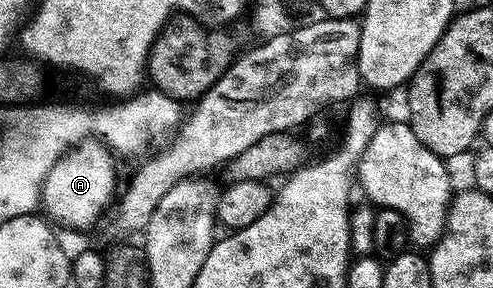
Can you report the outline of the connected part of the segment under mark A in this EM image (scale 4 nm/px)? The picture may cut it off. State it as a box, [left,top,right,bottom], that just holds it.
[40,143,117,229]

